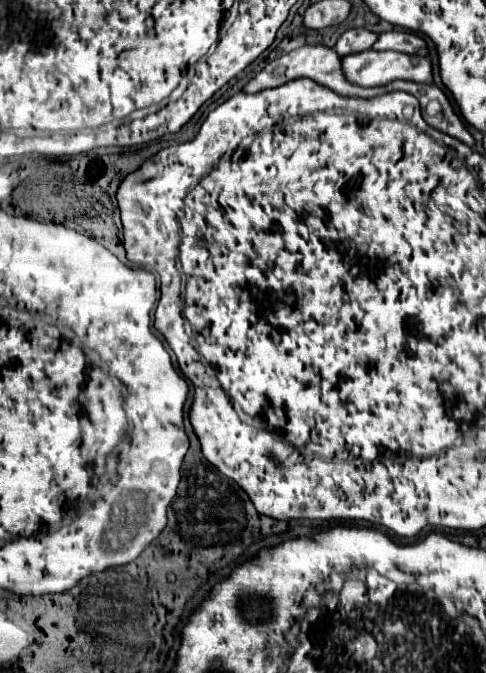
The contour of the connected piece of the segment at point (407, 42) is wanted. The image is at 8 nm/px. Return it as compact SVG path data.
M389 31L389 33L381 33L373 45L375 51L399 51L399 53L407 53L407 55L427 55L427 45L425 41L415 35L415 33L407 33L407 31Z

